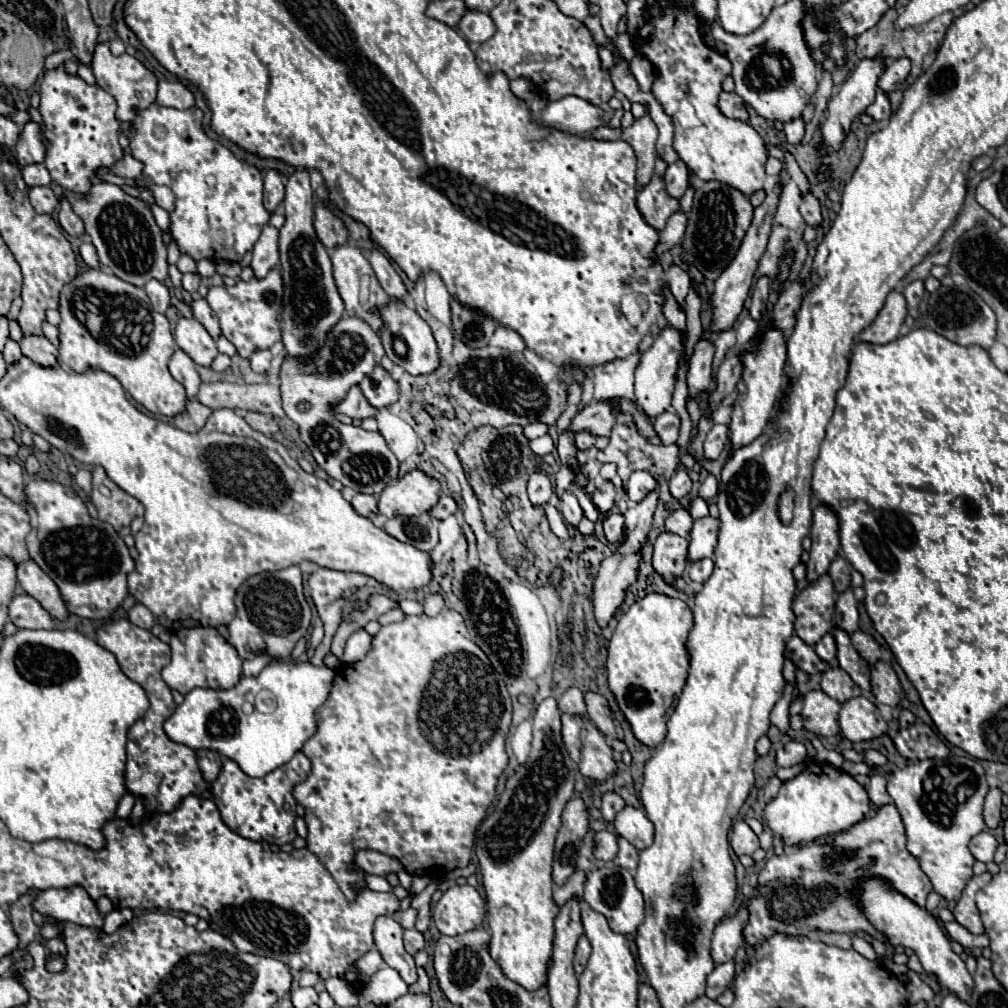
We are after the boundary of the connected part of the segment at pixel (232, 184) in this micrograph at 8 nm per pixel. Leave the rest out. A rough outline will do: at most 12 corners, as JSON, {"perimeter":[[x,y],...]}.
{"perimeter":[[200,109],[132,121],[144,179],[176,197],[182,255],[238,263],[270,219],[262,173]]}

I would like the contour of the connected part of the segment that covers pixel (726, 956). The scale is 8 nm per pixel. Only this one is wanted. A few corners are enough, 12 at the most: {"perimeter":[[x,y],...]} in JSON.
{"perimeter":[[740,907],[718,923],[710,945],[716,965],[742,947],[748,911]]}

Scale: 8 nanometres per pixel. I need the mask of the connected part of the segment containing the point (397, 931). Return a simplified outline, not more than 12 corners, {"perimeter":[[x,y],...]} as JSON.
{"perimeter":[[389,916],[374,923],[382,959],[406,983],[416,981],[416,965],[403,943],[402,926]]}

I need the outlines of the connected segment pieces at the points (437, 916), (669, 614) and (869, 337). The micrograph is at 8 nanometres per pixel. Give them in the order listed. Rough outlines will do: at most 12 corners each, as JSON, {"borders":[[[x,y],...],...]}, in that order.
{"borders":[[[470,885],[444,891],[432,917],[442,935],[482,925],[486,901]],[[650,593],[608,643],[608,685],[658,747],[688,671],[690,607]],[[890,293],[856,341],[890,343],[906,317],[902,293]]]}

